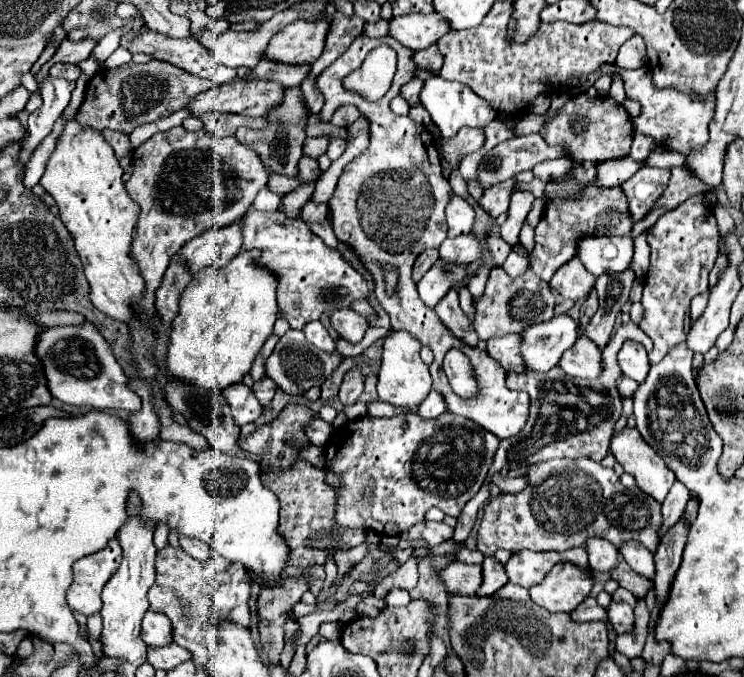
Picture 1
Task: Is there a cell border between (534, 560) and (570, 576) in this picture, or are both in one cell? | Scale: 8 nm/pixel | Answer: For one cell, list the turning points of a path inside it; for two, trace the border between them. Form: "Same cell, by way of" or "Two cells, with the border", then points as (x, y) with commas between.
Two cells, with the border (528, 589), (541, 583), (547, 576), (547, 573), (557, 563), (574, 563), (574, 566), (579, 566), (583, 569), (588, 566)

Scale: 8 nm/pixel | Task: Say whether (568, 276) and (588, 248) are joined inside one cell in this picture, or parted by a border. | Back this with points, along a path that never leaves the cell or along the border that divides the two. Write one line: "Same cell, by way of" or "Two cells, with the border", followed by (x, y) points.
Two cells, with the border (576, 256), (581, 261), (582, 266), (585, 266), (587, 271), (590, 271), (598, 278)

